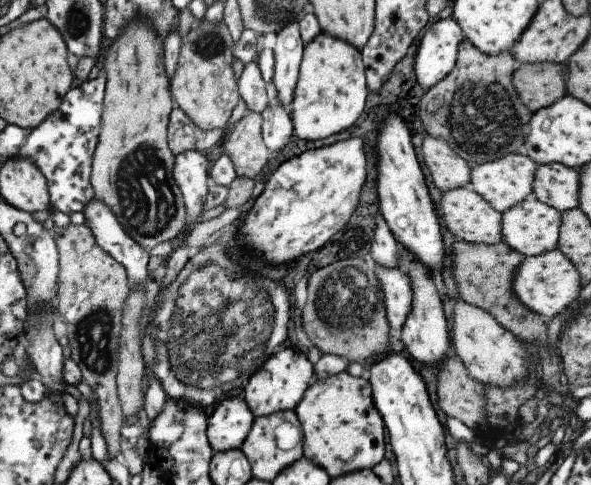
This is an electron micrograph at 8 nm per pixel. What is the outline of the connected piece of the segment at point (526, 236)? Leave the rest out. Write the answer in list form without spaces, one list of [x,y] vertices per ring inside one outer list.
[[[531,194],[501,214],[501,241],[510,249],[523,256],[537,256],[556,249],[557,239],[559,238],[559,225],[561,224],[561,213],[558,210],[538,201]]]

